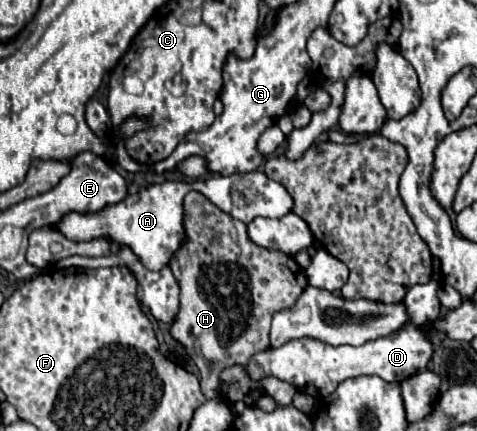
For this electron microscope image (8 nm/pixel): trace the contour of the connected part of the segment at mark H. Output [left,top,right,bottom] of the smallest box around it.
[170,191,308,399]

